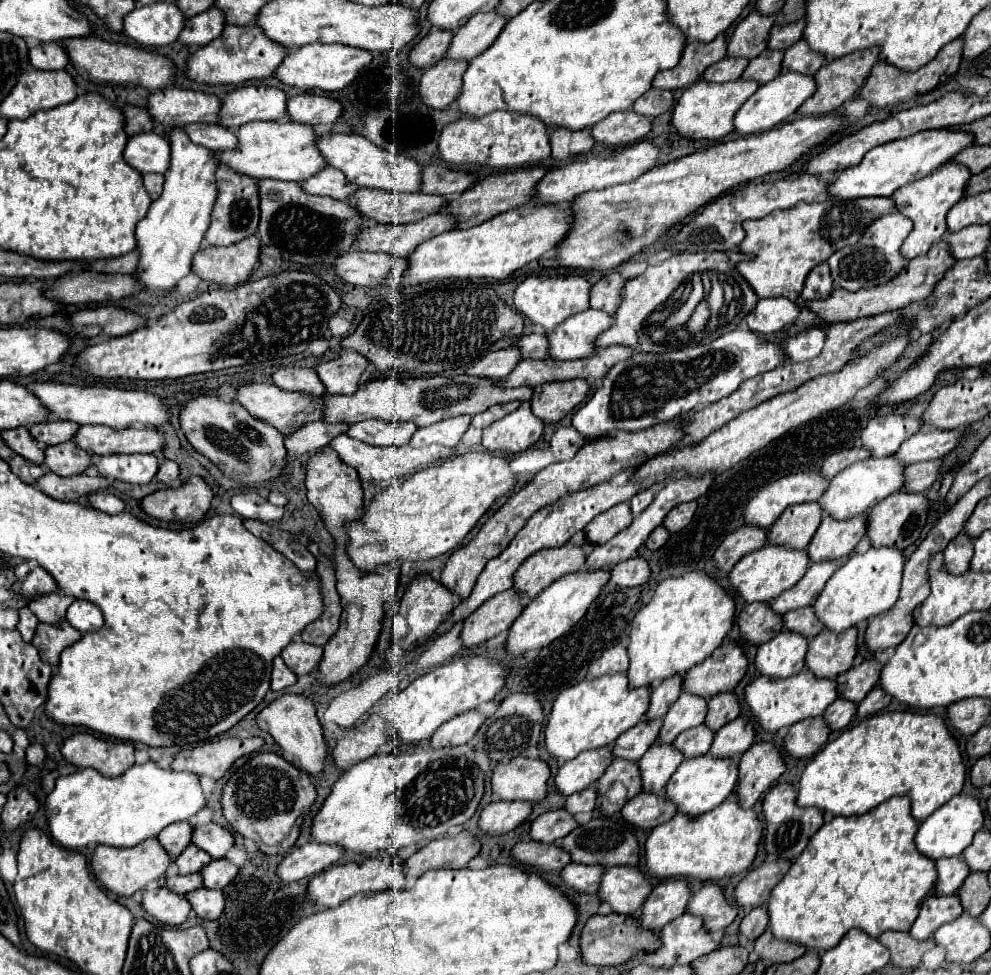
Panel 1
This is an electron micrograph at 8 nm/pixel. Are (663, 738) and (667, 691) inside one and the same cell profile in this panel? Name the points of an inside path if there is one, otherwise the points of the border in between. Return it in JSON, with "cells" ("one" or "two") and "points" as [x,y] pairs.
{"cells":"two","points":[[662,719],[670,710],[672,704],[683,693]]}

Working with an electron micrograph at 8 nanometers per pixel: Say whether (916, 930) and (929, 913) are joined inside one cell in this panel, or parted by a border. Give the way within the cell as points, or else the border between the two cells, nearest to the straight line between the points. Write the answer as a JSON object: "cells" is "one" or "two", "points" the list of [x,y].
{"cells":"one","points":[[924,922]]}

